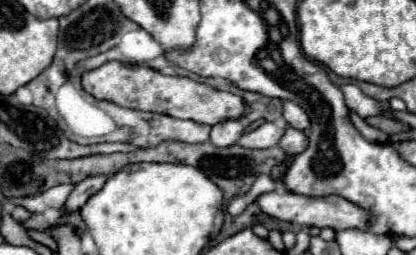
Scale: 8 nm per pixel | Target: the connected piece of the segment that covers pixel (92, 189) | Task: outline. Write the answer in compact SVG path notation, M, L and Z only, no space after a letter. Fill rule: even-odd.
M100 174L100 176L90 176L90 178L84 178L82 182L76 184L76 188L72 190L72 194L68 196L68 202L66 202L66 212L74 212L74 210L80 210L86 200L96 194L98 190L102 190L102 186L106 184L108 176L106 174Z

